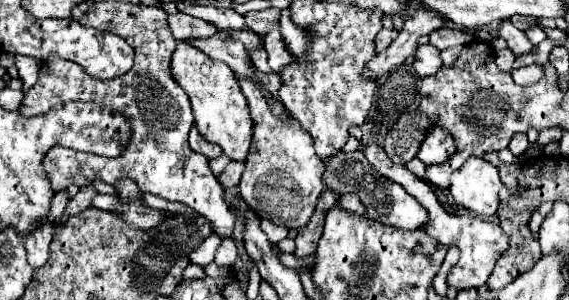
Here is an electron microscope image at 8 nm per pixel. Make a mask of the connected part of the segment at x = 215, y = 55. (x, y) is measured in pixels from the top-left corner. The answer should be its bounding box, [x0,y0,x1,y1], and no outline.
[187,34,253,80]

